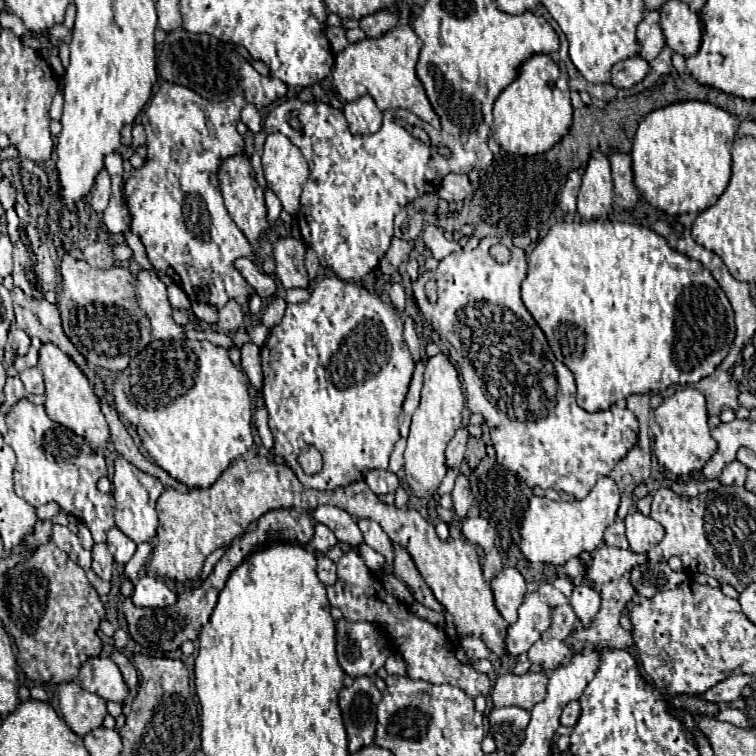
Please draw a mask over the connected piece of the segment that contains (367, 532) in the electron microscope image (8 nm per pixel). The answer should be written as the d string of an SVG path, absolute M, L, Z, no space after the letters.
M361 518L361 520L357 520L357 524L365 536L365 544L369 544L373 550L383 554L387 564L393 564L393 544L391 544L389 536L383 532L383 528L369 518Z

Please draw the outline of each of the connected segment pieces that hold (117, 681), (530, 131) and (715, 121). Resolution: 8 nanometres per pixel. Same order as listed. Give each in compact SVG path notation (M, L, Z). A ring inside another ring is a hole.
M109 656L89 658L79 670L77 684L117 704L123 704L123 700L127 698L127 684L121 676L121 670Z
M535 54L519 70L519 78L511 82L495 100L495 134L497 144L517 156L543 154L553 148L569 130L573 120L569 84L565 78L559 78L559 66L551 56Z
M679 102L647 114L635 132L631 148L633 182L641 198L669 214L699 214L713 206L731 176L731 144L737 118L709 102Z

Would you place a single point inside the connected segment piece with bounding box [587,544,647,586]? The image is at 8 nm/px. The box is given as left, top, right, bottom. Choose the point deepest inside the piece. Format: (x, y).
(609, 563)

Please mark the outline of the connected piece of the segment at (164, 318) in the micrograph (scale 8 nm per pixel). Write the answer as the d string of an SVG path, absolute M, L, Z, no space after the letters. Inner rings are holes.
M139 270L139 274L135 276L137 278L137 300L139 300L139 306L141 310L145 310L145 314L149 316L151 320L151 334L155 340L173 340L173 338L187 338L185 334L187 332L193 332L193 330L185 330L181 328L173 316L171 316L171 304L167 300L167 288L165 284L157 278L157 274L153 274L151 270Z

